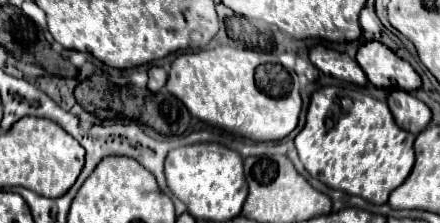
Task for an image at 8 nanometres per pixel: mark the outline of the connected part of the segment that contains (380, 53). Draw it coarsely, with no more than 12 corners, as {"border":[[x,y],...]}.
{"border":[[377,40],[357,50],[357,62],[377,88],[413,92],[421,78]]}

